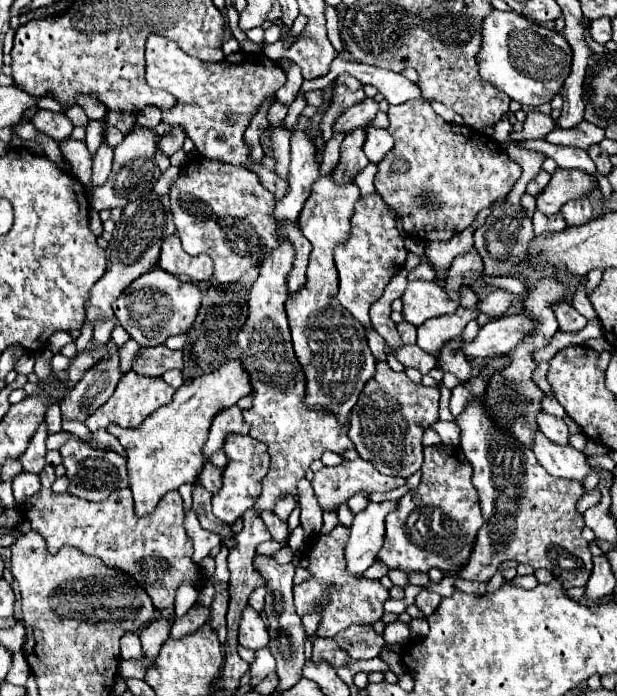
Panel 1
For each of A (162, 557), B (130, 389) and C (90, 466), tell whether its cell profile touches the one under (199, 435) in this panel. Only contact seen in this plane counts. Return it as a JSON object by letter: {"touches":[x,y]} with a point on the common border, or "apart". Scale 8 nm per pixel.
{"A":{"touches":[154,508]},"B":{"touches":[144,418]},"C":{"touches":[126,472]}}

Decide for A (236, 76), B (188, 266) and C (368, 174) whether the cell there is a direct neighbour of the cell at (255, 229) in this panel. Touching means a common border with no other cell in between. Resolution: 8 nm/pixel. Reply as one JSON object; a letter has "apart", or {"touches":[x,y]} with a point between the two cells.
{"A":{"touches":[224,161]},"B":{"touches":[196,254]},"C":"apart"}

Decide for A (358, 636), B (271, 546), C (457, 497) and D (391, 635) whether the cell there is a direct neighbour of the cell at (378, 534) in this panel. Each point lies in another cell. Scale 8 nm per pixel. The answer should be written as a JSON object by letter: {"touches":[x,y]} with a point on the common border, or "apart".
{"A":"apart","B":"apart","C":{"touches":[385,529]},"D":"apart"}

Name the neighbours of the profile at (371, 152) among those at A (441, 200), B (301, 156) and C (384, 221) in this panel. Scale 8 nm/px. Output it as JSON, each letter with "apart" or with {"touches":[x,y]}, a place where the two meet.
{"A":{"touches":[391,147]},"B":"apart","C":"apart"}

